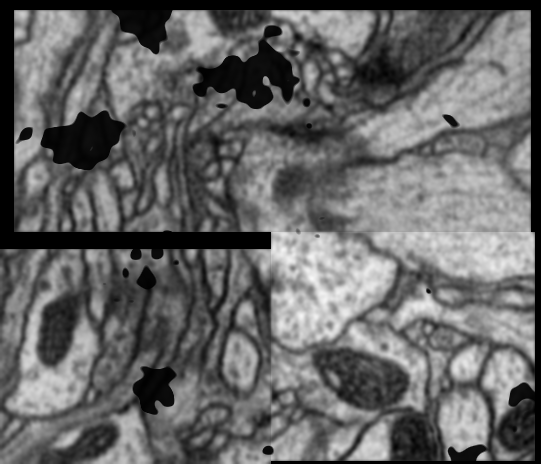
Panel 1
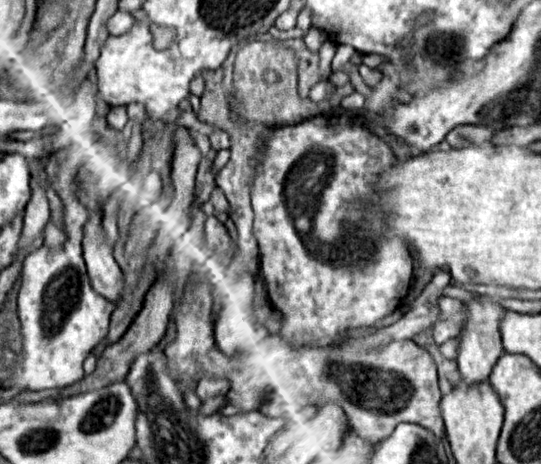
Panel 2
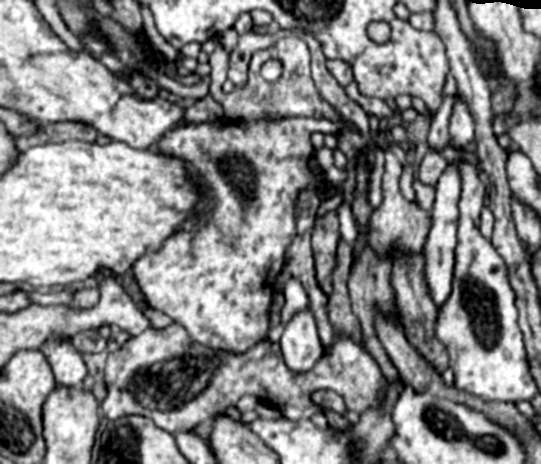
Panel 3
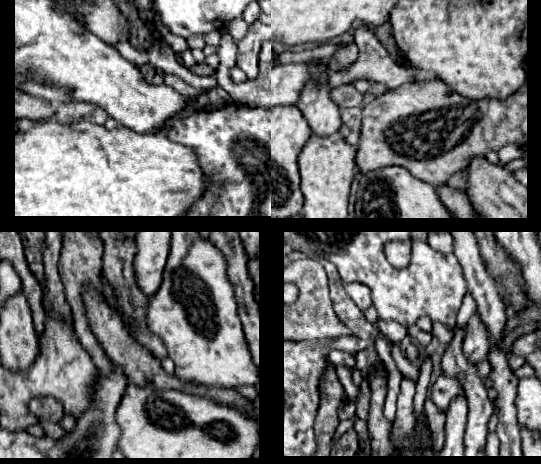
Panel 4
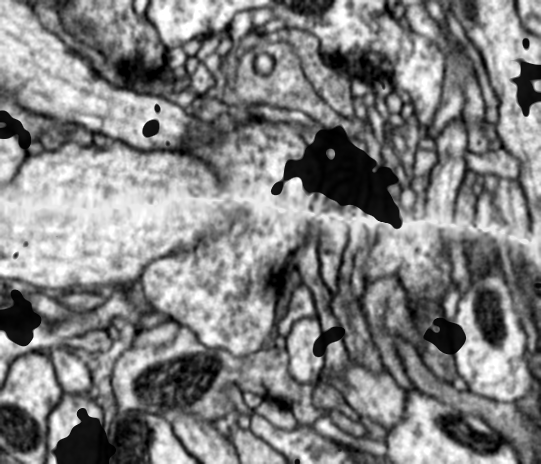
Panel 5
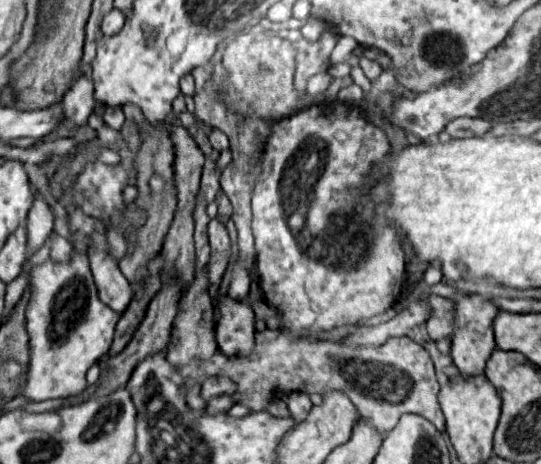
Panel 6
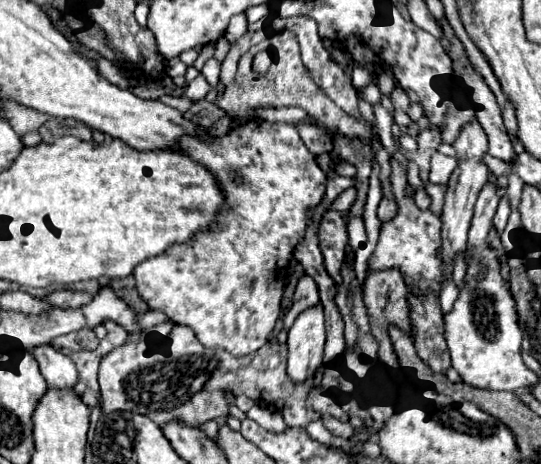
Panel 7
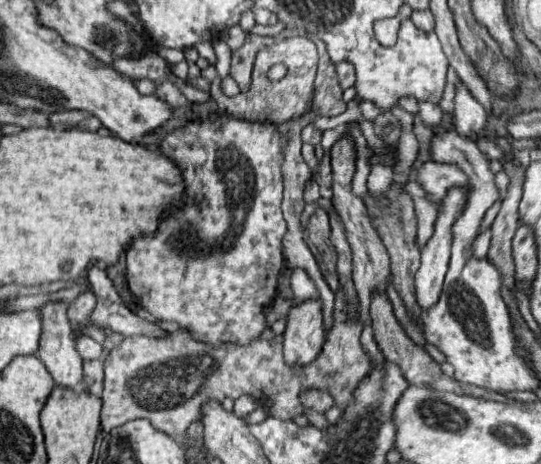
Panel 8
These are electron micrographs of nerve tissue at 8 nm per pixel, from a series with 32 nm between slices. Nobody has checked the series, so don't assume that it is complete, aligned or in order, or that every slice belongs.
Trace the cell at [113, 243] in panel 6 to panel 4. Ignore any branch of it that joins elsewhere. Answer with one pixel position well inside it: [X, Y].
[437, 420]

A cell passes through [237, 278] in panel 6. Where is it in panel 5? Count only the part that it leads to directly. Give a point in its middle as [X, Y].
[302, 306]

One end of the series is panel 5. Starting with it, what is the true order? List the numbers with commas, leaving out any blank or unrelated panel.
5, 7, 1, 3, 4, 8, 2, 6

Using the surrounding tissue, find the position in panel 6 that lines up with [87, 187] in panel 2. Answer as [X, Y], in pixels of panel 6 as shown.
[89, 195]

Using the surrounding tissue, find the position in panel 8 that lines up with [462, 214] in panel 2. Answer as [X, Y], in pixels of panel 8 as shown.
[78, 200]

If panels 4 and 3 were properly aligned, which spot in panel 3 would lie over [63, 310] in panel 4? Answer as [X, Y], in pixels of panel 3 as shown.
[349, 320]

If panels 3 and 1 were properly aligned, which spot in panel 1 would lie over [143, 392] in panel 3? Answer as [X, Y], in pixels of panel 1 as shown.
[390, 388]

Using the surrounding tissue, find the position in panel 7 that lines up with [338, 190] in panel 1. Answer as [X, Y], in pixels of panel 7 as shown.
[186, 180]

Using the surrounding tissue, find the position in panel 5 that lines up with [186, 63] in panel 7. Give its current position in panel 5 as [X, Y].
[187, 54]

